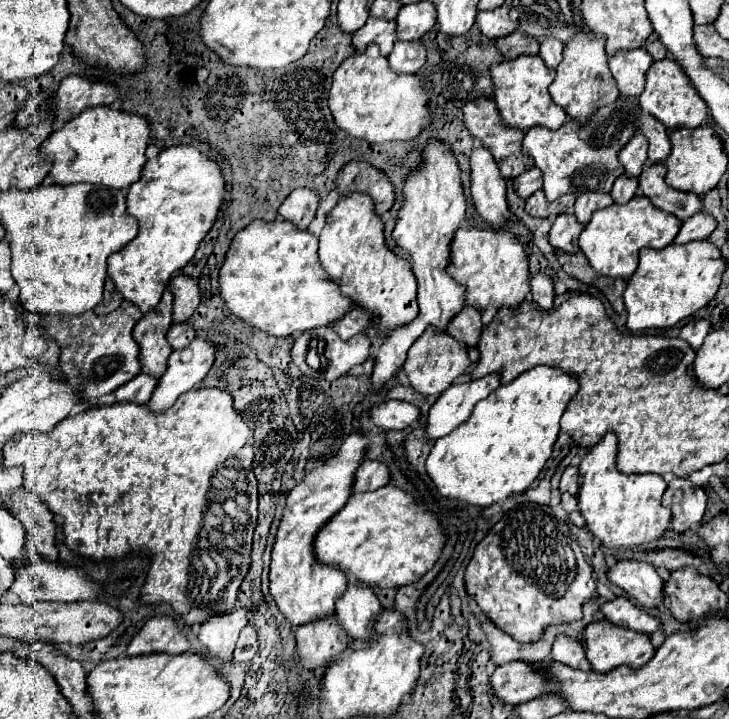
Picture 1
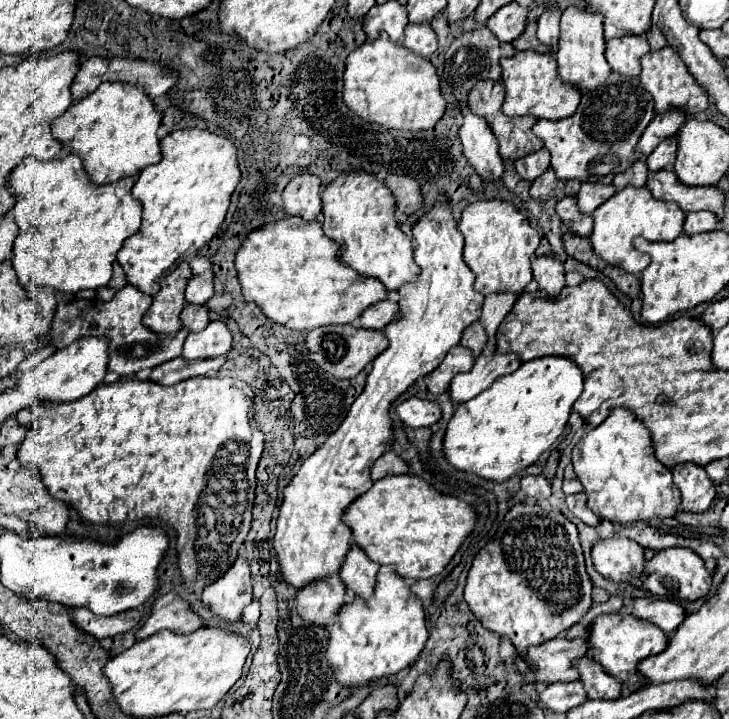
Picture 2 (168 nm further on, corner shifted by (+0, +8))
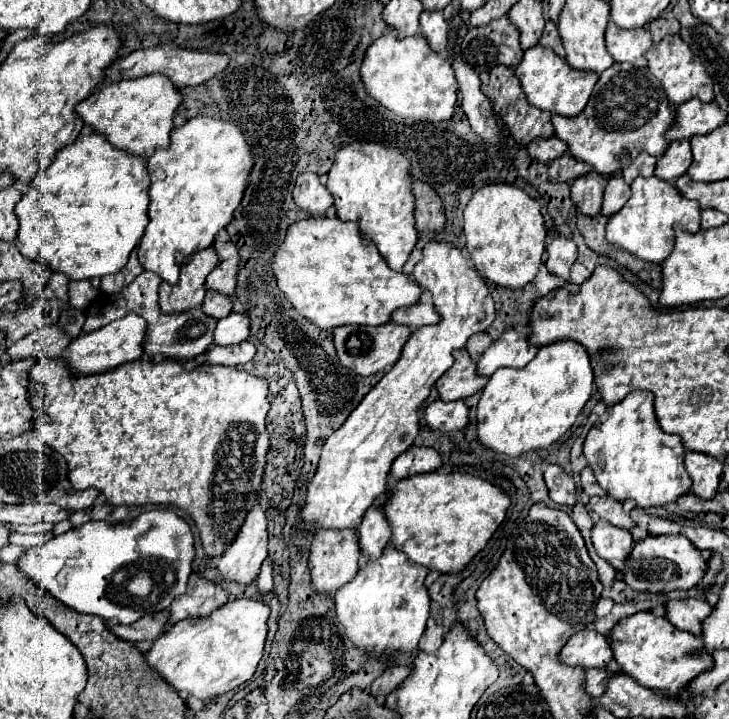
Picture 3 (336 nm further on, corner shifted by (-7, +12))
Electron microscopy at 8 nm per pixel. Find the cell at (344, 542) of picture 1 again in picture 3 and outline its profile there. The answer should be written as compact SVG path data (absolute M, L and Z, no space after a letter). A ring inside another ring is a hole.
M407 448L391 466L391 474L399 482L391 488L385 516L393 530L391 544L403 550L407 560L441 574L459 574L487 546L505 520L511 496L489 480L471 474L435 472L441 464L441 456L433 448Z

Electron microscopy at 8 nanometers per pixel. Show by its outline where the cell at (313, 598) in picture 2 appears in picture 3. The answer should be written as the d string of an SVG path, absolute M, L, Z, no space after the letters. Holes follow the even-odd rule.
M317 530L309 554L311 582L315 592L323 596L333 596L343 584L347 584L355 576L355 570L359 570L359 556L361 548L355 530Z

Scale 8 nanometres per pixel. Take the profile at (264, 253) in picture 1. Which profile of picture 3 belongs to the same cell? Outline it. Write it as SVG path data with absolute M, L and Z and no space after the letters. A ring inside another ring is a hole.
M307 218L291 224L285 242L279 246L279 252L273 258L271 268L275 272L279 290L289 298L293 308L323 330L347 324L357 326L387 324L397 308L417 304L423 294L421 286L415 280L387 266L387 262L381 258L373 242L363 240L357 222L343 222L339 218Z

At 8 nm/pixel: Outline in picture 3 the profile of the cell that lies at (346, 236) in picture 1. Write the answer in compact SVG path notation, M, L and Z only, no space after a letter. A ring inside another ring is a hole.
M351 142L345 144L335 154L335 164L331 166L327 174L327 190L335 198L337 216L345 222L359 222L361 232L367 240L373 240L379 254L385 258L389 268L401 270L407 262L411 250L417 244L417 230L415 230L415 196L411 190L411 164L405 154L401 154L397 148L389 148L377 142Z

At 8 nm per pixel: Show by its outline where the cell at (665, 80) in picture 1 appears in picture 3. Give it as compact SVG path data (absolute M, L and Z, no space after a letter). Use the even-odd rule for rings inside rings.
M665 36L661 42L653 44L647 52L645 52L645 58L647 58L647 68L651 70L651 74L655 74L665 92L667 92L667 98L673 106L679 106L691 98L699 98L703 102L711 102L713 100L713 84L711 84L711 78L707 76L701 60L691 52L691 48L677 36Z

